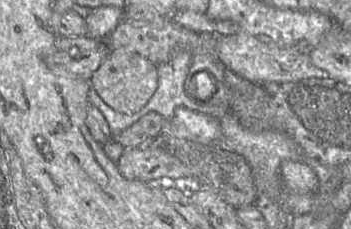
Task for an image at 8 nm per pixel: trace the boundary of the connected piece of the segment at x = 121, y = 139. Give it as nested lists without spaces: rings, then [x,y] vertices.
[[[149,112],[119,134],[113,135],[111,141],[123,147],[137,147],[158,135],[164,123],[165,120],[160,114]]]

